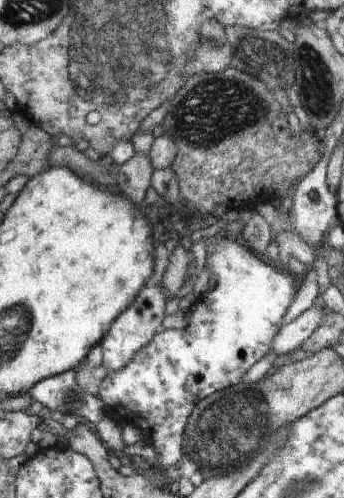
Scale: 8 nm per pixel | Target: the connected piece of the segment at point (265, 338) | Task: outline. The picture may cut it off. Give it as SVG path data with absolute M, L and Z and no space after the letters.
M232 235L223 239L211 237L206 241L207 271L215 277L217 286L206 294L201 307L193 309L187 316L188 325L182 331L167 329L156 333L146 347L139 349L127 365L119 371L109 373L99 385L97 396L103 403L105 415L119 425L131 424L145 434L144 443L155 449L158 465L162 468L179 465L185 459L183 433L190 412L196 403L216 391L231 389L241 382L245 373L270 353L273 337L282 326L283 317L295 297L296 276L288 269L265 263L247 245L237 243Z

